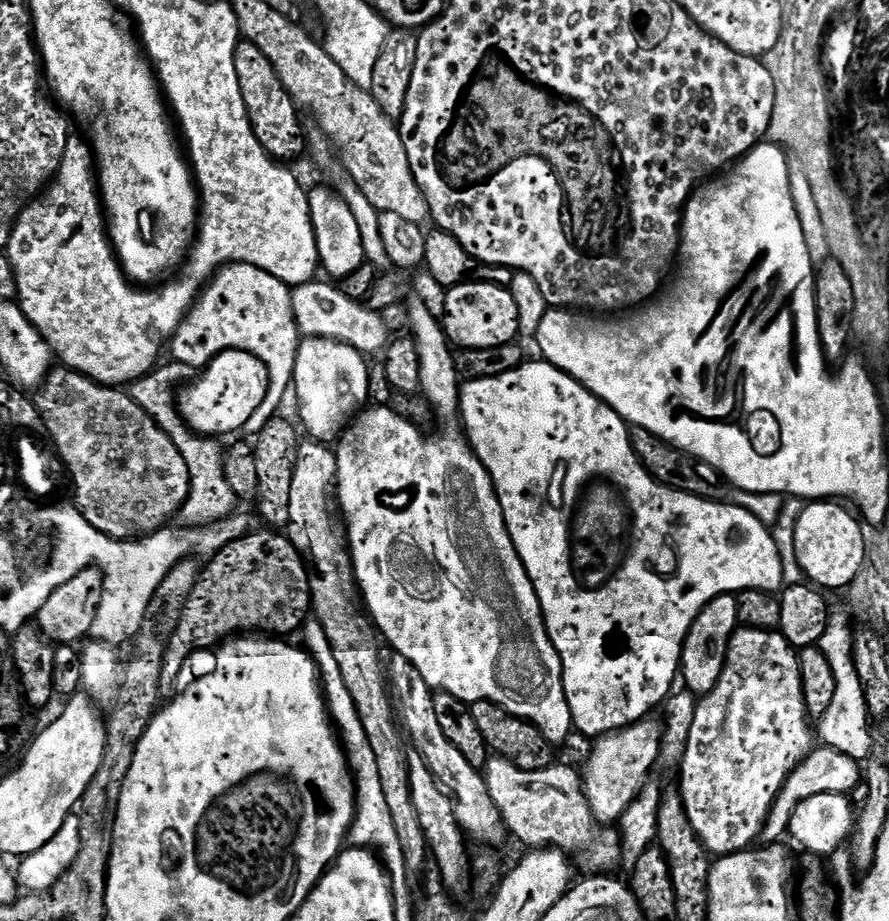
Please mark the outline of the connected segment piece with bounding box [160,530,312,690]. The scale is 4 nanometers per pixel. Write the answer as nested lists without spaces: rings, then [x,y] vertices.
[[[259,530],[248,533],[242,539],[228,543],[222,550],[213,553],[199,573],[191,598],[180,616],[180,622],[167,645],[162,666],[161,689],[168,690],[176,684],[176,679],[184,672],[184,663],[198,650],[217,647],[230,637],[241,632],[277,632],[277,637],[288,638],[291,632],[299,633],[312,616],[312,591],[308,566],[300,551],[288,541],[280,530]]]

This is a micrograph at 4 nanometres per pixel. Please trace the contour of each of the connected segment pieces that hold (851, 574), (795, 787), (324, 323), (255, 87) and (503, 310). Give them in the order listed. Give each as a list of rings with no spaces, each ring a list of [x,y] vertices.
[[[813,501],[804,506],[792,536],[792,546],[794,548],[794,556],[801,570],[809,577],[806,577],[813,585],[827,590],[830,588],[836,590],[838,588],[847,589],[853,581],[856,580],[858,571],[862,568],[862,562],[865,561],[865,546],[867,544],[867,535],[860,526],[861,521],[847,508],[842,508],[841,503],[835,501]]]
[[[820,746],[813,749],[807,758],[788,776],[788,780],[779,792],[778,798],[772,804],[771,812],[761,832],[761,841],[765,845],[779,843],[787,835],[794,810],[802,801],[810,798],[810,796],[824,793],[847,795],[852,793],[851,791],[856,786],[858,788],[861,782],[862,768],[859,761],[833,748]]]
[[[298,284],[291,289],[294,318],[305,337],[317,340],[337,340],[365,354],[383,353],[390,343],[388,324],[383,315],[372,312],[367,303],[346,298],[339,287],[332,284]]]
[[[241,39],[234,54],[234,74],[242,90],[242,102],[246,102],[252,129],[258,142],[262,142],[266,154],[281,162],[292,162],[288,160],[298,159],[303,152],[305,155],[306,136],[304,140],[304,128],[300,125],[301,113],[290,94],[286,94],[286,86],[282,86],[282,78],[278,78],[274,66],[270,66],[266,54],[262,54],[262,50],[258,50],[258,46],[249,40]]]
[[[459,284],[453,288],[447,289],[443,293],[444,295],[444,316],[442,312],[442,323],[444,326],[444,332],[448,335],[449,341],[457,349],[463,350],[466,348],[473,348],[474,350],[490,350],[490,346],[506,346],[507,344],[513,343],[520,336],[519,330],[519,316],[517,303],[514,302],[514,298],[511,297],[509,289],[498,286],[497,284]]]

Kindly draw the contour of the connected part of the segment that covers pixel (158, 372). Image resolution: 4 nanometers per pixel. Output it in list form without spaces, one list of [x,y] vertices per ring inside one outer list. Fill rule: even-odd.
[[[169,361],[168,364],[159,365],[140,380],[133,381],[129,385],[128,393],[131,398],[154,419],[156,425],[170,437],[176,448],[180,450],[190,474],[189,495],[179,510],[179,521],[185,527],[204,527],[227,519],[234,511],[234,506],[238,504],[224,472],[225,449],[213,437],[203,437],[184,423],[183,416],[179,412],[176,393],[176,386],[195,381],[198,370],[185,363]]]

